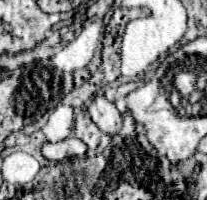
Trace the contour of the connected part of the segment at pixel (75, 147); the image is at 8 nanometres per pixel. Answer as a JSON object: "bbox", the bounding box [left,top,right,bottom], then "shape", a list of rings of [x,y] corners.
{"bbox":[43,138,87,162],"shape":[[[67,138],[67,140],[61,140],[61,142],[47,142],[43,144],[43,156],[51,162],[63,162],[67,158],[79,158],[79,156],[85,156],[87,152],[87,146],[79,140],[79,138]]]}

